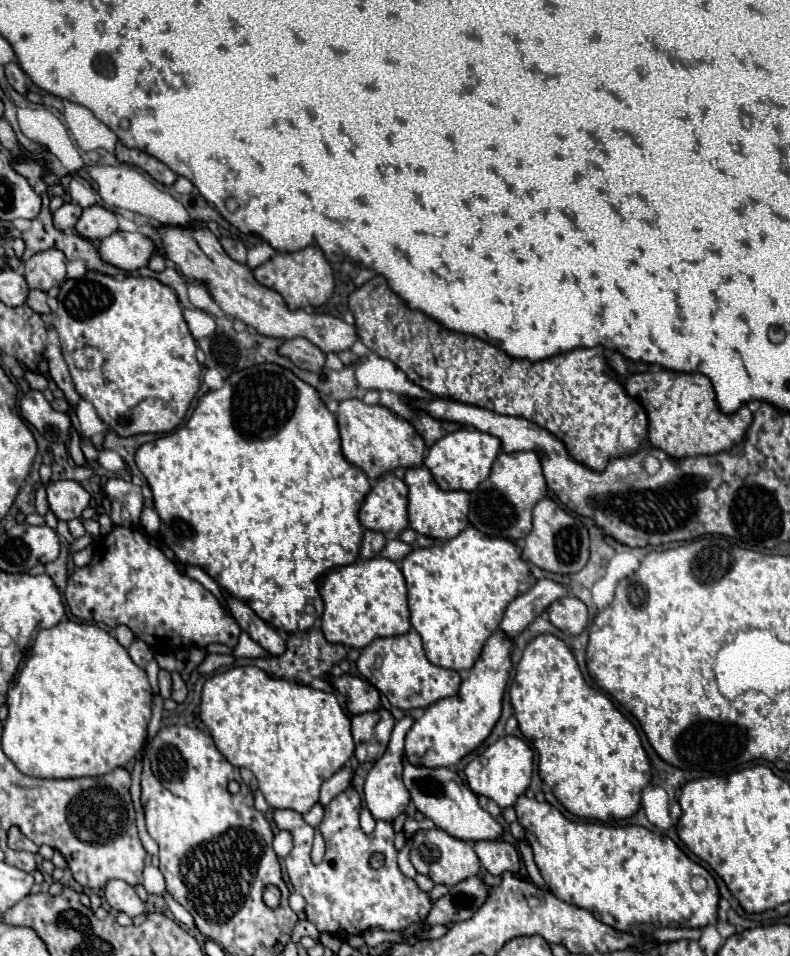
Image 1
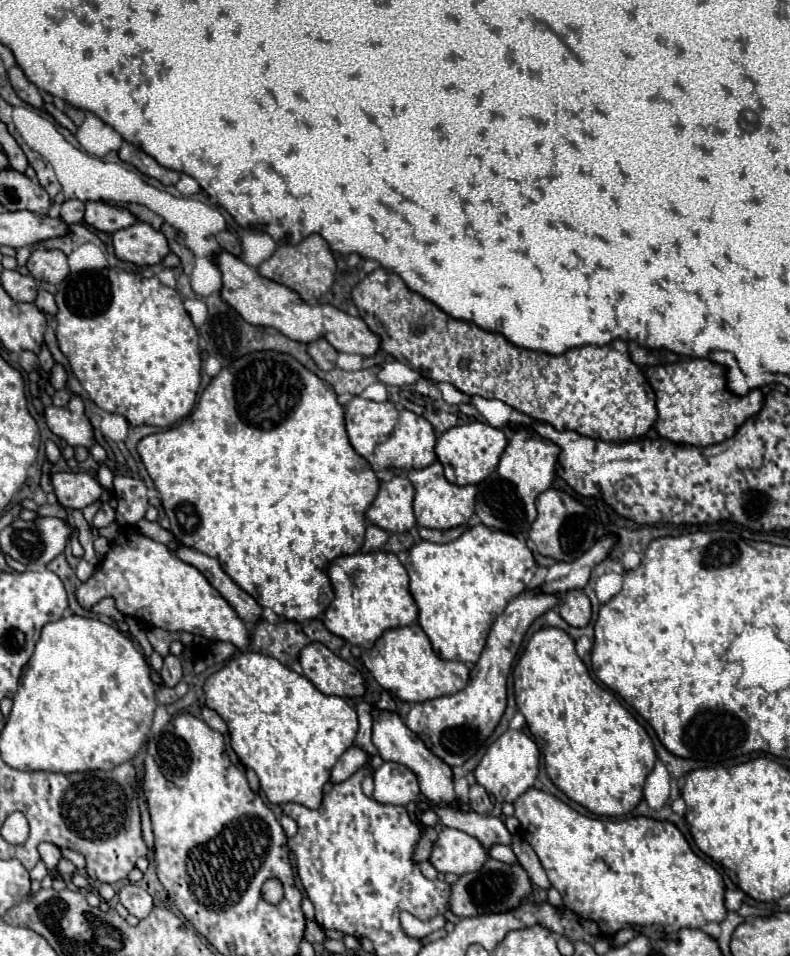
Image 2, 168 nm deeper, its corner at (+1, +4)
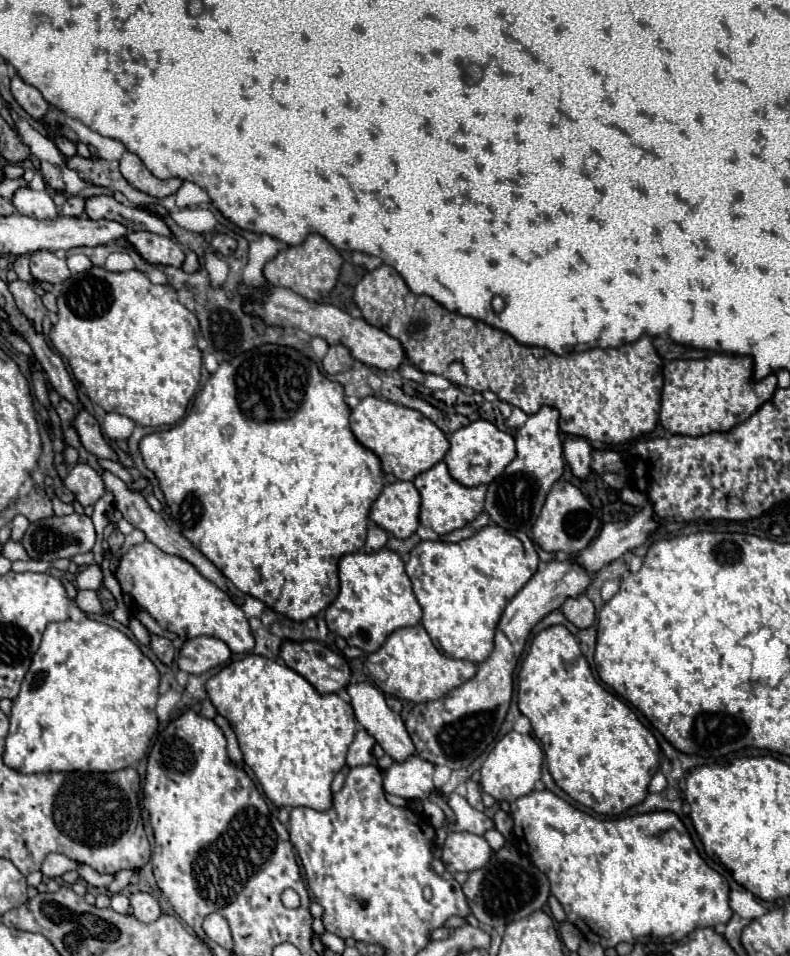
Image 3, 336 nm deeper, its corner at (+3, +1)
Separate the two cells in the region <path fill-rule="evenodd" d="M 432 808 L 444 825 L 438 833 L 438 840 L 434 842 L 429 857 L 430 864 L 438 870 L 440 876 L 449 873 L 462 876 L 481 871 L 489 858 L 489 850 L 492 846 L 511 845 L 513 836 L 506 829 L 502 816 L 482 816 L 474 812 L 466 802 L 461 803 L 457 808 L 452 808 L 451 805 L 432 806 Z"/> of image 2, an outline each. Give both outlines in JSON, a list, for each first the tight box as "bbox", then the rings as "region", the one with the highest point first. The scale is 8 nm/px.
[{"bbox":[432,802,513,851],"region":[[[466,802],[461,803],[457,808],[452,808],[451,805],[432,806],[432,808],[438,814],[443,827],[467,832],[469,836],[479,840],[487,851],[498,844],[511,845],[513,836],[506,829],[502,816],[482,816],[474,812]]]},{"bbox":[429,827,489,876],"region":[[[442,827],[437,839],[432,846],[429,862],[440,876],[449,873],[462,876],[481,871],[489,858],[489,851],[467,832]]]}]

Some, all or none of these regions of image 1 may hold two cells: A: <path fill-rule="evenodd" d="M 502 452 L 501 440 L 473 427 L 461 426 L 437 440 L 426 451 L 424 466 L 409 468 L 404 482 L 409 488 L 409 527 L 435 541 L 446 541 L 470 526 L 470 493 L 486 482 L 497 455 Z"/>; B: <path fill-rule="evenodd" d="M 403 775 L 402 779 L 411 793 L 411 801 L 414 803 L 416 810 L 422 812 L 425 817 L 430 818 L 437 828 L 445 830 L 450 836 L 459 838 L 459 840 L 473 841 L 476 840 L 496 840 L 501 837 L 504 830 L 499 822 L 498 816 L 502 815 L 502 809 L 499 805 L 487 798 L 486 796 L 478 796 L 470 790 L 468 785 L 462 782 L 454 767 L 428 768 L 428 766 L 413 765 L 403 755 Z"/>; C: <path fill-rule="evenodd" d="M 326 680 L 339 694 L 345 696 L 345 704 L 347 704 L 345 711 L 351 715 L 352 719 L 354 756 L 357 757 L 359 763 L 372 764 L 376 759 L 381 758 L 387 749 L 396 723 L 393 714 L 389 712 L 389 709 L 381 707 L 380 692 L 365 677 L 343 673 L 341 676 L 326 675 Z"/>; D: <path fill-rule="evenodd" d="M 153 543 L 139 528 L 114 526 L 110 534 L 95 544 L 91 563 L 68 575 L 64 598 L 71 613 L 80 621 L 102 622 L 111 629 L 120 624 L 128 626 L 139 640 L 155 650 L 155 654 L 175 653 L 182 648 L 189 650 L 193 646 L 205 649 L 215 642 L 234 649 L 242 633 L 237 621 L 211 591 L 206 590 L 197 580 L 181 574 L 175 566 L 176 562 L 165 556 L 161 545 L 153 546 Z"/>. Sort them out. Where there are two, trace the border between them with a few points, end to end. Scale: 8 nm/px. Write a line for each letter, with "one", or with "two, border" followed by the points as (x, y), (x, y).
A: two, border (424, 464), (430, 471), (434, 481), (442, 489), (463, 489), (470, 492)
B: two, border (478, 796), (478, 803), (496, 819)
C: two, border (380, 707), (365, 712), (351, 716)
D: one

